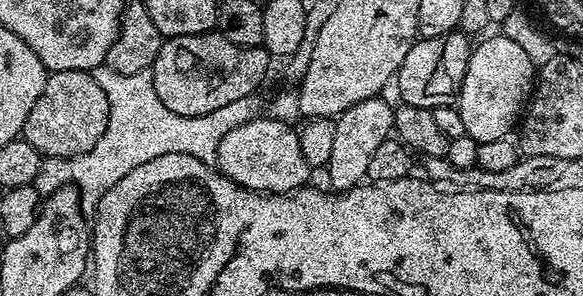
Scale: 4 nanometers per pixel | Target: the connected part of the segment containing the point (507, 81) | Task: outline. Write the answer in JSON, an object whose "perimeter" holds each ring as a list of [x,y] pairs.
{"perimeter":[[[485,35],[481,44],[471,49],[458,93],[464,135],[474,138],[477,144],[507,137],[517,127],[535,87],[536,65],[526,50],[514,38],[492,35]]]}

